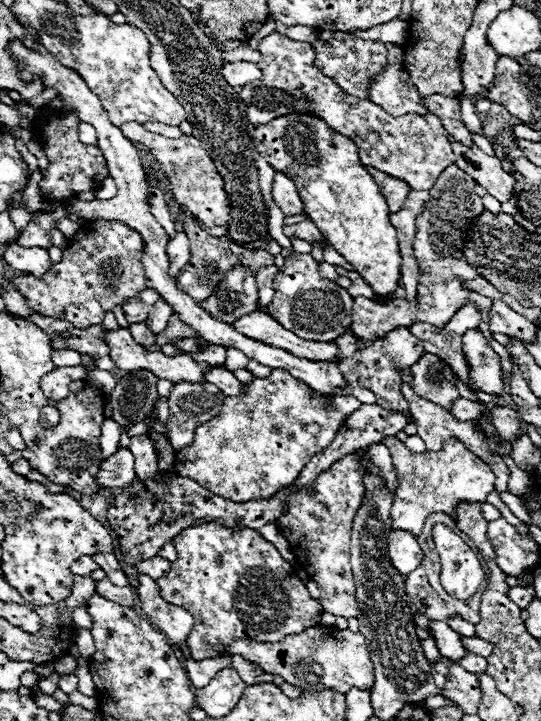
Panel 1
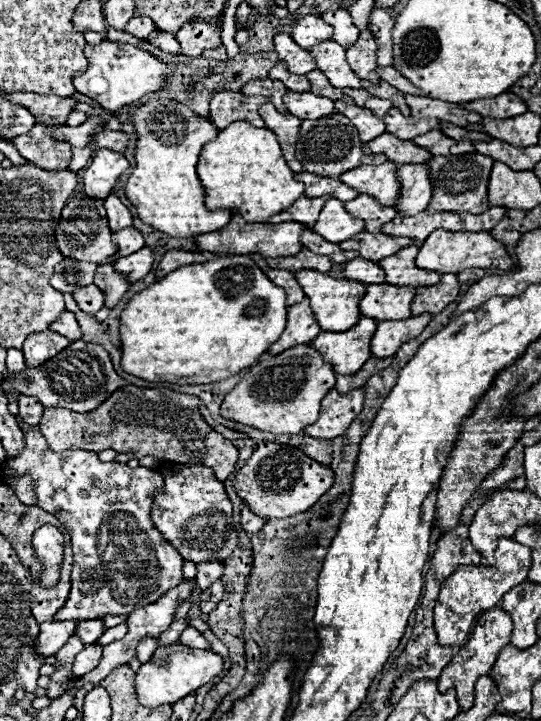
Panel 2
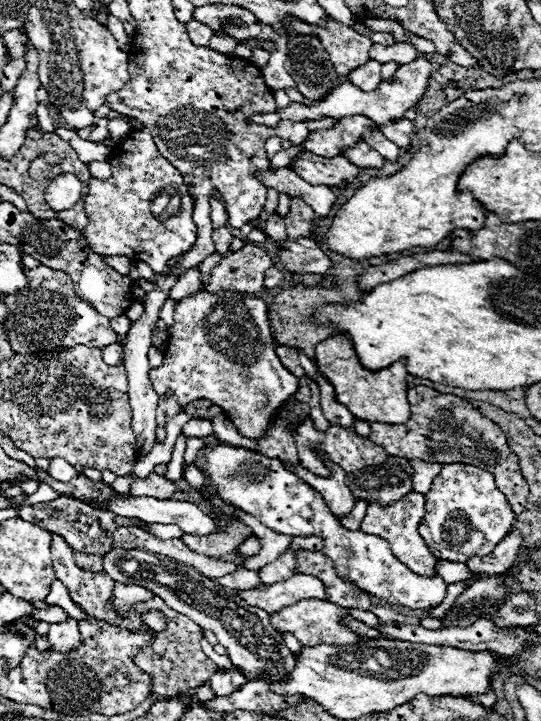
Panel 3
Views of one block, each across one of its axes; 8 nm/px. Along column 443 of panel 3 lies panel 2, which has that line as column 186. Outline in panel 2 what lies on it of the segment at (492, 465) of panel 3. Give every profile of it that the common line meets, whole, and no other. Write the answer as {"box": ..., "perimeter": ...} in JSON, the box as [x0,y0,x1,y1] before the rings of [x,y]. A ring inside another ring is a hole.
{"box":[40,386,238,480],"perimeter":[[[122,386],[96,410],[80,414],[66,408],[46,408],[40,420],[40,432],[44,434],[52,452],[64,450],[116,450],[126,452],[130,458],[156,456],[160,460],[172,460],[188,466],[210,466],[218,480],[226,480],[238,464],[238,448],[222,434],[214,432],[200,414],[200,398],[192,394],[178,394],[170,388],[140,388]]]}

